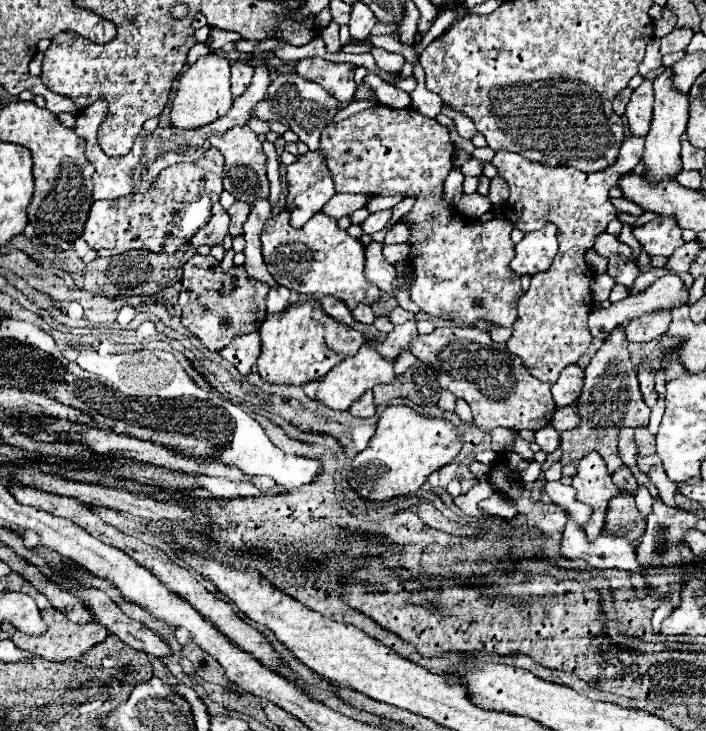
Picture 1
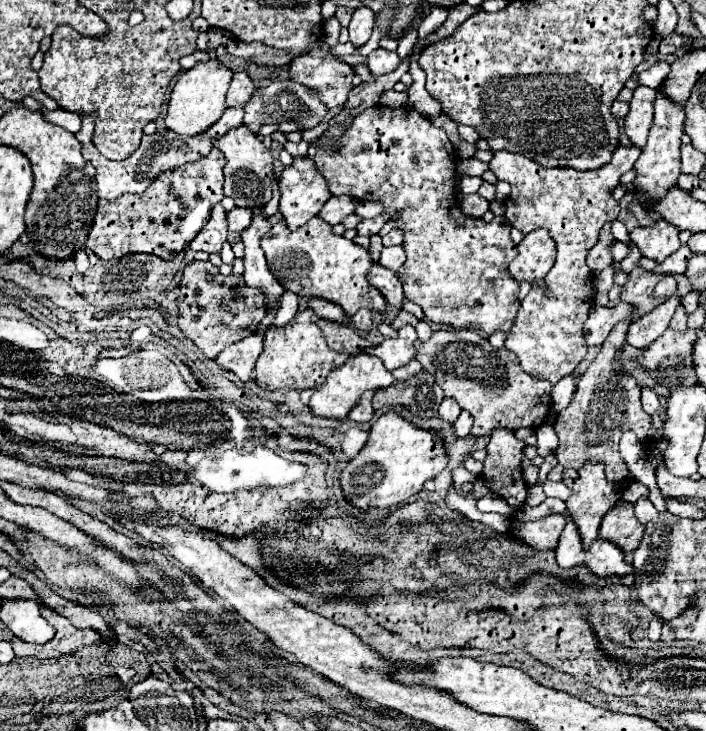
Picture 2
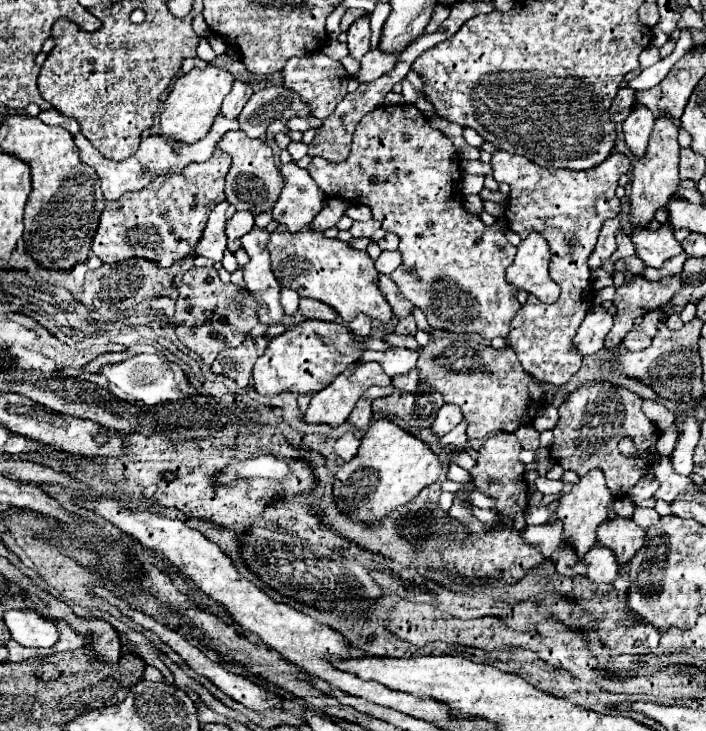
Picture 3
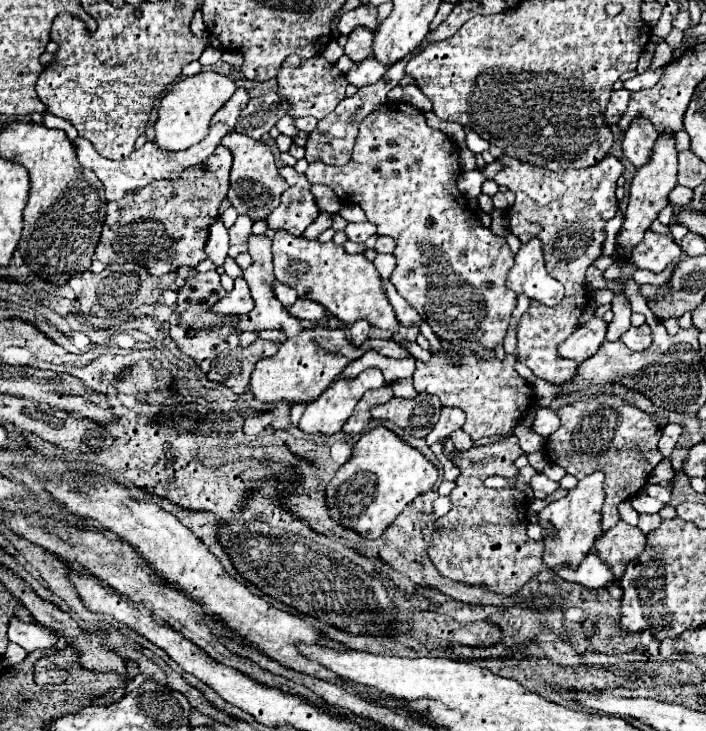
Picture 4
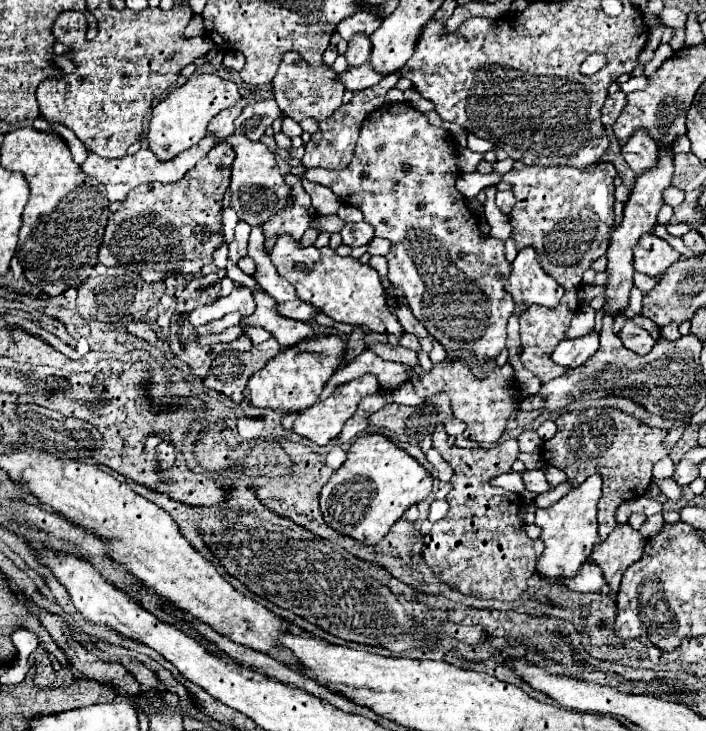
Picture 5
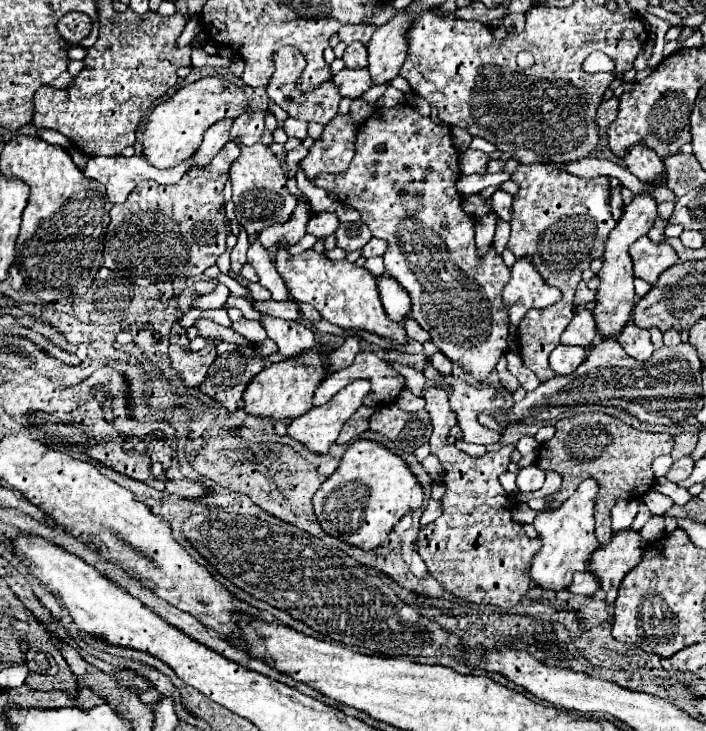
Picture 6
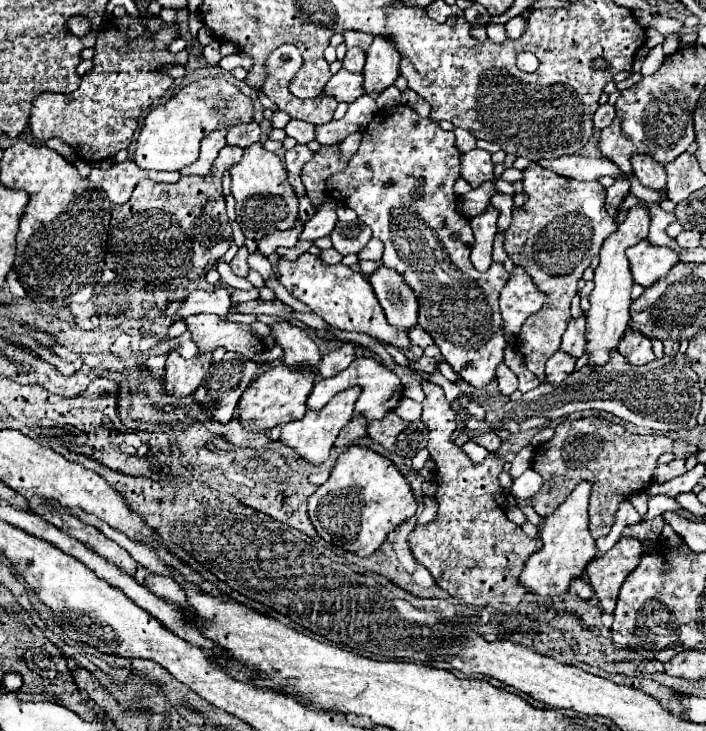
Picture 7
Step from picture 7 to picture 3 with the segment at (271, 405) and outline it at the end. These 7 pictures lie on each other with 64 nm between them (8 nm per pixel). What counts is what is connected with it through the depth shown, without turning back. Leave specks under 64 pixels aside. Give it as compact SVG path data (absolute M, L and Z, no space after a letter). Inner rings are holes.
M306 318L300 324L288 326L284 334L268 338L266 352L254 364L254 390L266 396L274 396L286 390L298 394L318 392L326 388L336 374L344 372L352 362L356 362L364 350L384 351L390 346L378 338L358 340L344 324Z

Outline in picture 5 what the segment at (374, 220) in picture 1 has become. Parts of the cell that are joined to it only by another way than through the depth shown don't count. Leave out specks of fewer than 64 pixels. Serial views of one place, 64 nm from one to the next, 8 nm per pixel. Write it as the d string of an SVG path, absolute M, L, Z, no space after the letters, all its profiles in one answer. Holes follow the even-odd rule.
M358 222L358 224L344 224L342 228L342 240L344 244L356 248L356 246L362 246L362 244L368 244L372 238L374 238L374 230L370 224L366 222Z

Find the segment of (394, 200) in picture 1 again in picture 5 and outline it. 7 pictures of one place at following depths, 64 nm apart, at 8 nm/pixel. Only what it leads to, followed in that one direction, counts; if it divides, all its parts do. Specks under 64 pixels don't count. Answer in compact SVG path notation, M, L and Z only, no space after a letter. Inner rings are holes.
M342 204L342 206L340 206L338 216L340 216L344 222L360 222L360 220L362 220L362 212L360 212L360 208L356 208L356 206L348 206L348 204Z

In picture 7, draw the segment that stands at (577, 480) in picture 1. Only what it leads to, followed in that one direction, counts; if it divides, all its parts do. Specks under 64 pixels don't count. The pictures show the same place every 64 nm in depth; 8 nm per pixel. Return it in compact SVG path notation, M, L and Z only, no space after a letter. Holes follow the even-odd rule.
M584 480L574 488L574 492L552 516L542 518L542 524L538 526L538 536L544 542L544 546L542 550L538 550L528 558L524 572L520 574L520 584L524 584L530 592L536 592L540 596L564 594L570 586L570 580L574 576L582 576L586 564L596 556L598 548L588 528L590 494L592 494L592 484Z

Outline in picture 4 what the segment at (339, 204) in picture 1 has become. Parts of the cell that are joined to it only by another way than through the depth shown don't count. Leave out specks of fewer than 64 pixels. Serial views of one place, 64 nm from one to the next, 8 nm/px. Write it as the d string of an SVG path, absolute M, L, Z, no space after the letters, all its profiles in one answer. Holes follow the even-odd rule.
M320 212L320 216L304 230L304 236L308 236L308 238L318 238L326 228L330 228L332 226L332 214L328 214L328 212Z

